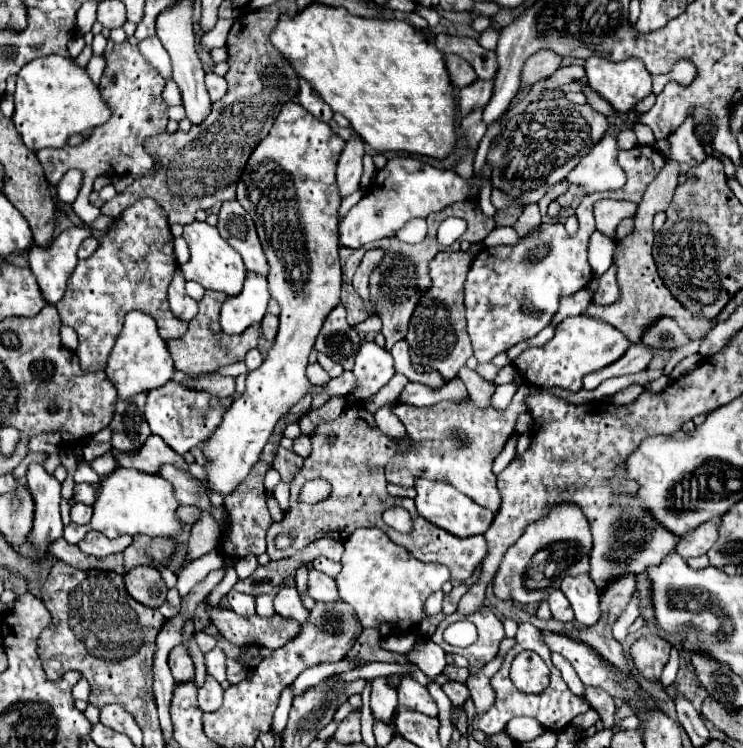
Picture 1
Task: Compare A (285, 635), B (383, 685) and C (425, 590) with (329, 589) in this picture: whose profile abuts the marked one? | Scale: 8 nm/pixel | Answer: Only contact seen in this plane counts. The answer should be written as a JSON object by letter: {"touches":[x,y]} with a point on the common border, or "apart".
{"A":"apart","B":"apart","C":{"touches":[337,588]}}

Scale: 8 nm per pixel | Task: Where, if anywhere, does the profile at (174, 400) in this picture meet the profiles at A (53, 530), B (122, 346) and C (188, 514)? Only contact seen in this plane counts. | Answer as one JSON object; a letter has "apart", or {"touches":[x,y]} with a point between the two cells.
{"A":"apart","B":{"touches":[160,386]},"C":"apart"}

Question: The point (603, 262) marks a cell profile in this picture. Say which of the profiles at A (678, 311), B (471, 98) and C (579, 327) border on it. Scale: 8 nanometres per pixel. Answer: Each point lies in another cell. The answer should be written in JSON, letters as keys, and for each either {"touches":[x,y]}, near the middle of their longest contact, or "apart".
{"A":{"touches":[613,253]},"B":"apart","C":"apart"}

